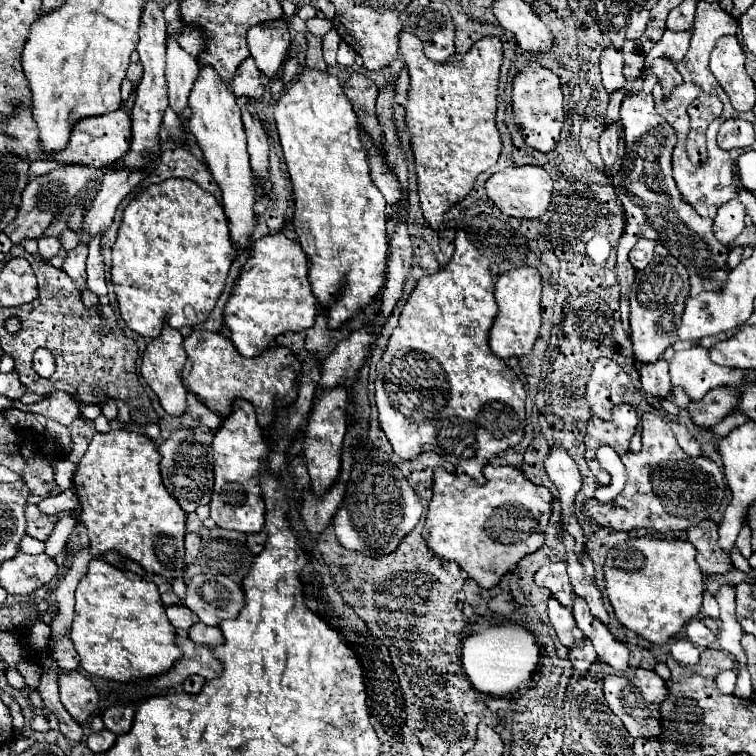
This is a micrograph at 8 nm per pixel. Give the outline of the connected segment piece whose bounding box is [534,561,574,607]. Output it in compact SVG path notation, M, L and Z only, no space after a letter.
M566 561L542 565L542 567L538 569L538 573L534 575L534 581L536 581L536 585L550 589L552 595L554 595L564 607L570 607L570 605L572 605L574 591L572 591L568 573L566 573Z

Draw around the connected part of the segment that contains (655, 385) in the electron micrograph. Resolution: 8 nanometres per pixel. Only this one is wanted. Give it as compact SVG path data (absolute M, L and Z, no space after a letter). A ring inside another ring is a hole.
M660 359L658 363L642 363L640 365L642 389L652 397L668 397L672 385L668 375L668 363Z

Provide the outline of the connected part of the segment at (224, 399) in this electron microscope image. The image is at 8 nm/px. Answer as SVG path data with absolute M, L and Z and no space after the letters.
M194 329L184 339L184 349L188 353L188 365L184 373L186 389L198 395L200 401L220 417L226 417L226 413L230 415L234 399L246 399L256 409L258 425L266 427L272 423L276 407L290 405L298 395L300 361L288 347L268 347L260 355L248 359L236 351L226 335Z

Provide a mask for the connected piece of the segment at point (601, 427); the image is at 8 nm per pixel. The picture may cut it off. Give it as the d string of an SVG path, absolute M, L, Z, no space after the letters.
M618 405L614 407L614 417L612 421L602 421L598 417L590 417L588 421L588 429L584 435L584 443L586 443L586 461L592 469L592 475L596 477L596 481L600 485L608 485L610 483L610 475L606 471L600 471L600 467L596 467L596 447L600 445L610 445L612 449L616 449L616 453L626 453L632 435L636 433L636 425L638 425L638 415L636 409L630 405Z

